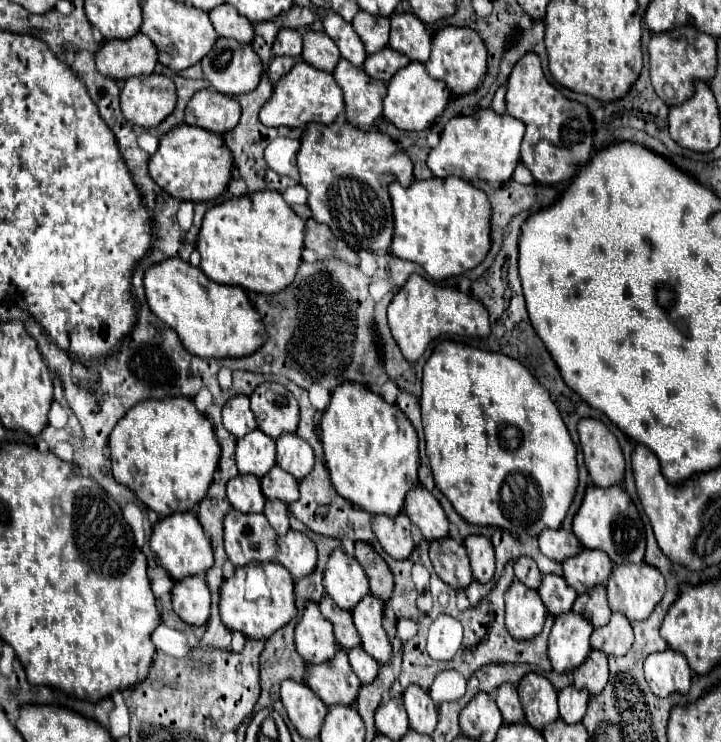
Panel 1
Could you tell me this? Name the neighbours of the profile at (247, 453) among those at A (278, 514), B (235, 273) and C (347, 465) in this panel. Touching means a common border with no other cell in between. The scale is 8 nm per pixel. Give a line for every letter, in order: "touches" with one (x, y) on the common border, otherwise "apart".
A: apart
B: apart
C: apart

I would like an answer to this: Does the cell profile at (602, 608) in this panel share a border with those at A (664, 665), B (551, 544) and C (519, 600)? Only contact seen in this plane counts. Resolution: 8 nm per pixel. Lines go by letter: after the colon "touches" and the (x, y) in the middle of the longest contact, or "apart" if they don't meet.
A: apart
B: apart
C: apart

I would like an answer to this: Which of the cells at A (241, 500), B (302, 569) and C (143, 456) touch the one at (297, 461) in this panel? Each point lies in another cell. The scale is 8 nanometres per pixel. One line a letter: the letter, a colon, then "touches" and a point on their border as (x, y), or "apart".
A: apart
B: apart
C: apart

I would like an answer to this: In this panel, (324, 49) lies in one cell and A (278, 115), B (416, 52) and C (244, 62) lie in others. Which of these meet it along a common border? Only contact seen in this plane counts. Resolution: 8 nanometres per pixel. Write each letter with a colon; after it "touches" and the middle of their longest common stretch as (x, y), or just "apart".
A: touches (316, 67)
B: apart
C: apart

